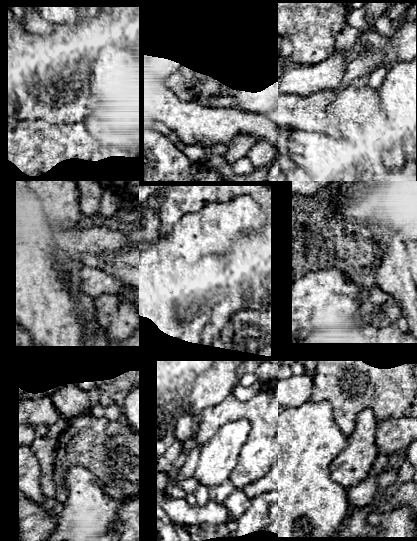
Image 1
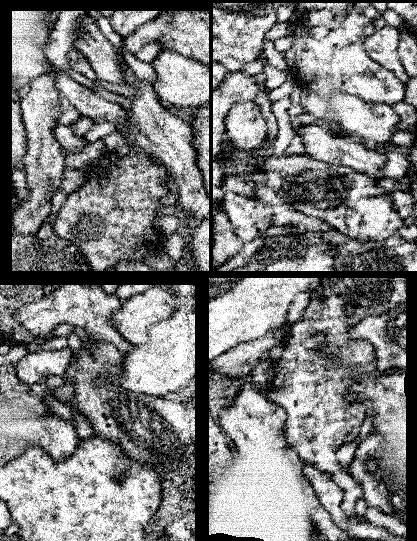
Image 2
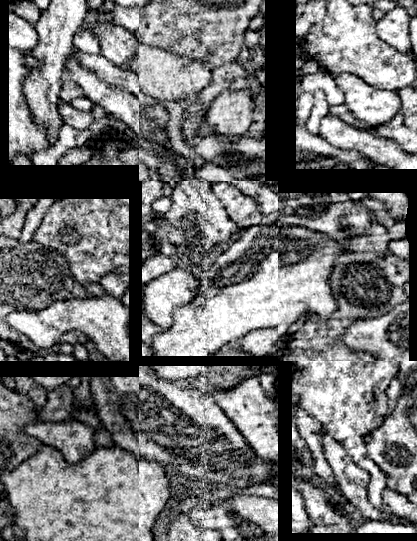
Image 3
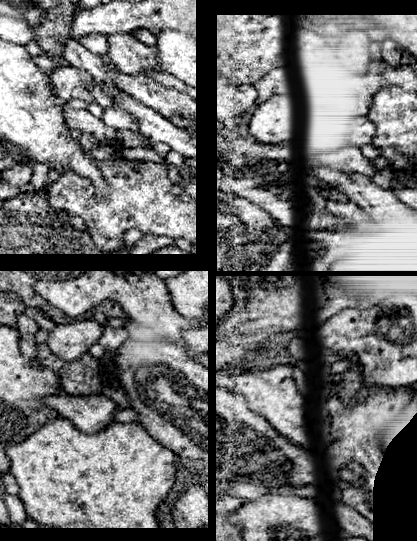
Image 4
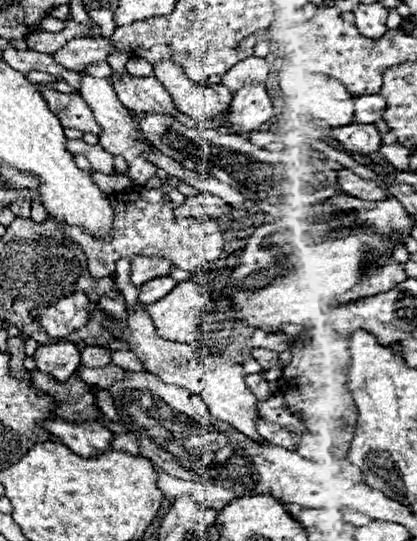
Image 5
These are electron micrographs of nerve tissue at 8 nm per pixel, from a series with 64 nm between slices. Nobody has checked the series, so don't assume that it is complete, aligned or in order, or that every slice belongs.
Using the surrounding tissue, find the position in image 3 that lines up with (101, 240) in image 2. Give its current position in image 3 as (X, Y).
(78, 248)

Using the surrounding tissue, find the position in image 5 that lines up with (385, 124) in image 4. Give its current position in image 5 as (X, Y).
(405, 100)

